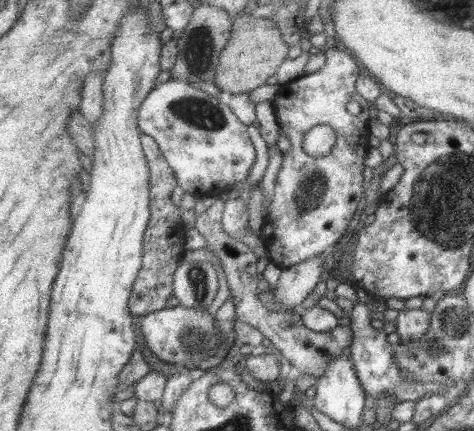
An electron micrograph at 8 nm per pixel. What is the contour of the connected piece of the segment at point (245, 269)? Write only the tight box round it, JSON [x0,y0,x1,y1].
[196,198,353,379]

